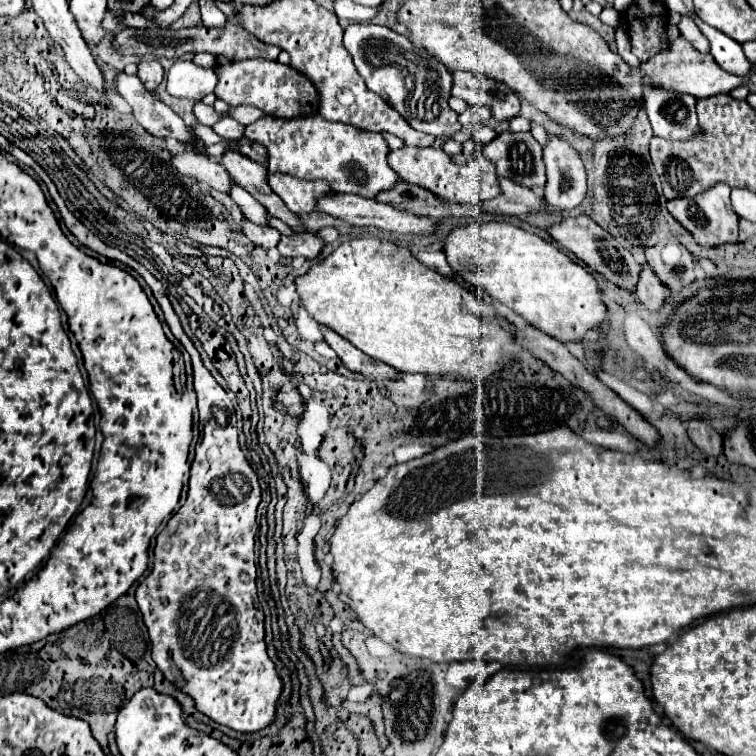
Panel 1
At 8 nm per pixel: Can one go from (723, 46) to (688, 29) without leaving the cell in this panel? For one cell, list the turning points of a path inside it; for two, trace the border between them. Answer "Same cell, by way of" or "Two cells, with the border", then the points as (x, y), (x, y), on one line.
Two cells, with the border (682, 16), (689, 16), (700, 28), (702, 35), (710, 41), (710, 53)

